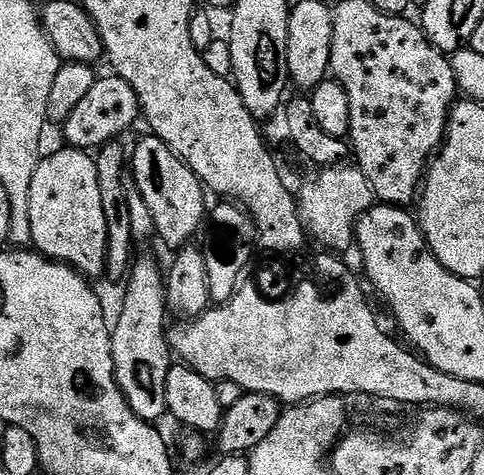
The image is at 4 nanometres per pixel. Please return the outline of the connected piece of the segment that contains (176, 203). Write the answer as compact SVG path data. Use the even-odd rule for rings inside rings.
M146 134L146 137L132 148L132 177L144 202L148 202L148 210L152 210L152 222L157 239L162 239L171 250L187 247L193 241L190 239L204 228L204 221L208 216L208 192L202 179L186 165L185 160L181 160L163 140L153 134Z

